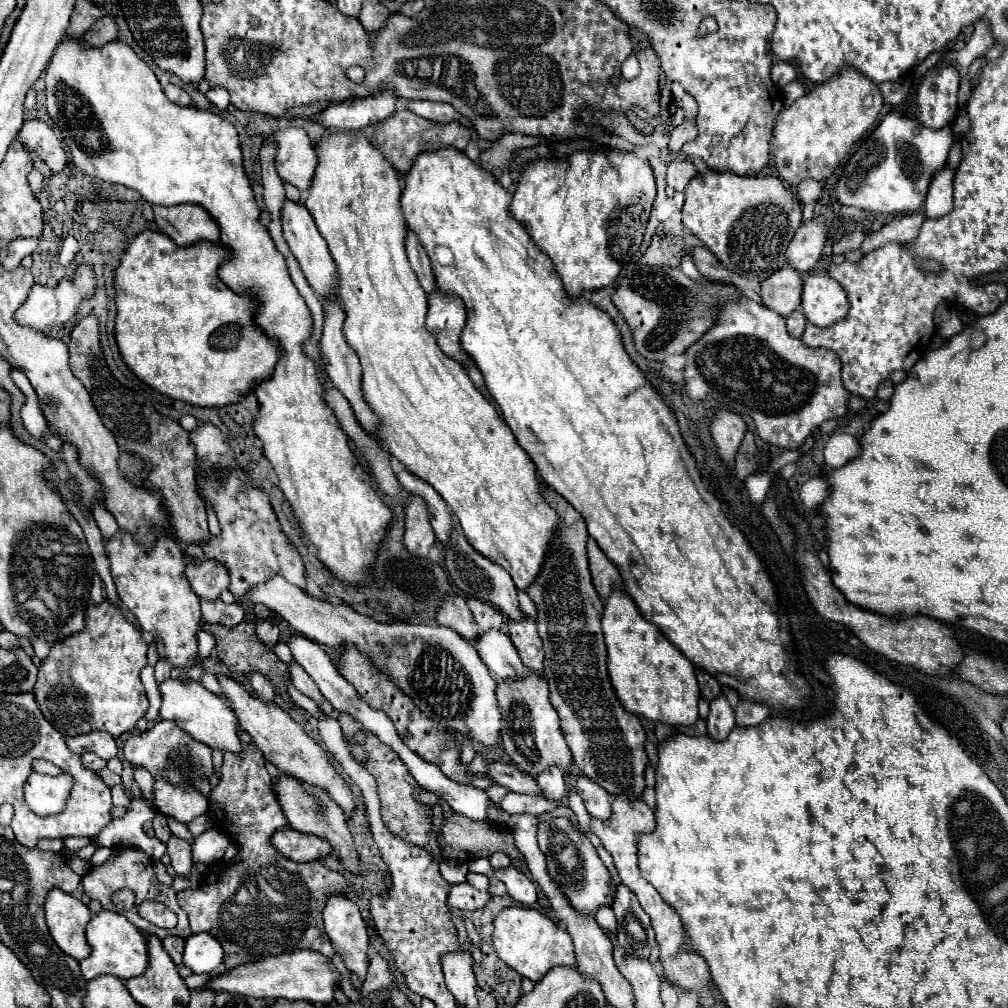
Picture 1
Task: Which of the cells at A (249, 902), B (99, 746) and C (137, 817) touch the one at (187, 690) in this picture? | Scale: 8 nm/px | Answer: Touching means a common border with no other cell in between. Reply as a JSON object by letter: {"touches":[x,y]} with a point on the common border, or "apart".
{"A":{"touches":[240,744]},"B":"apart","C":"apart"}

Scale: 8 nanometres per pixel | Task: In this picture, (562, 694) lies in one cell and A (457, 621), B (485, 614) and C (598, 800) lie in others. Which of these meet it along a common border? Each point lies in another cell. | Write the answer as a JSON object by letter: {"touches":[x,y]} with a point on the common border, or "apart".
{"A":"apart","B":"apart","C":{"touches":[598,784]}}

